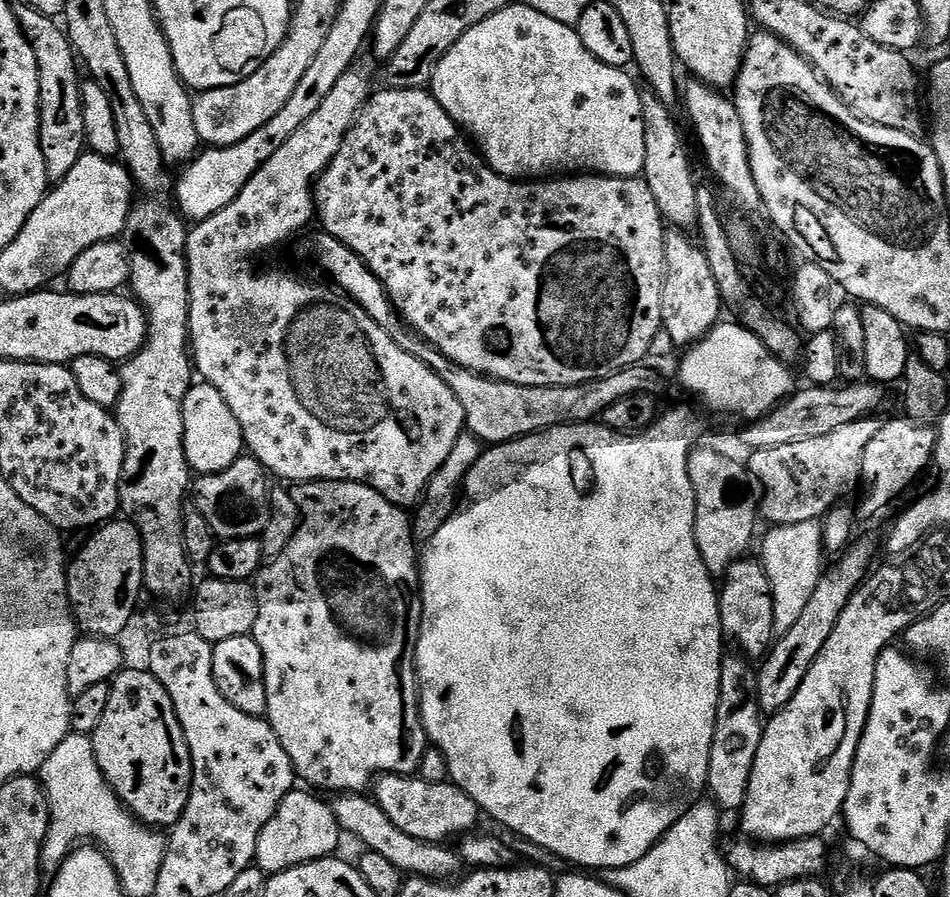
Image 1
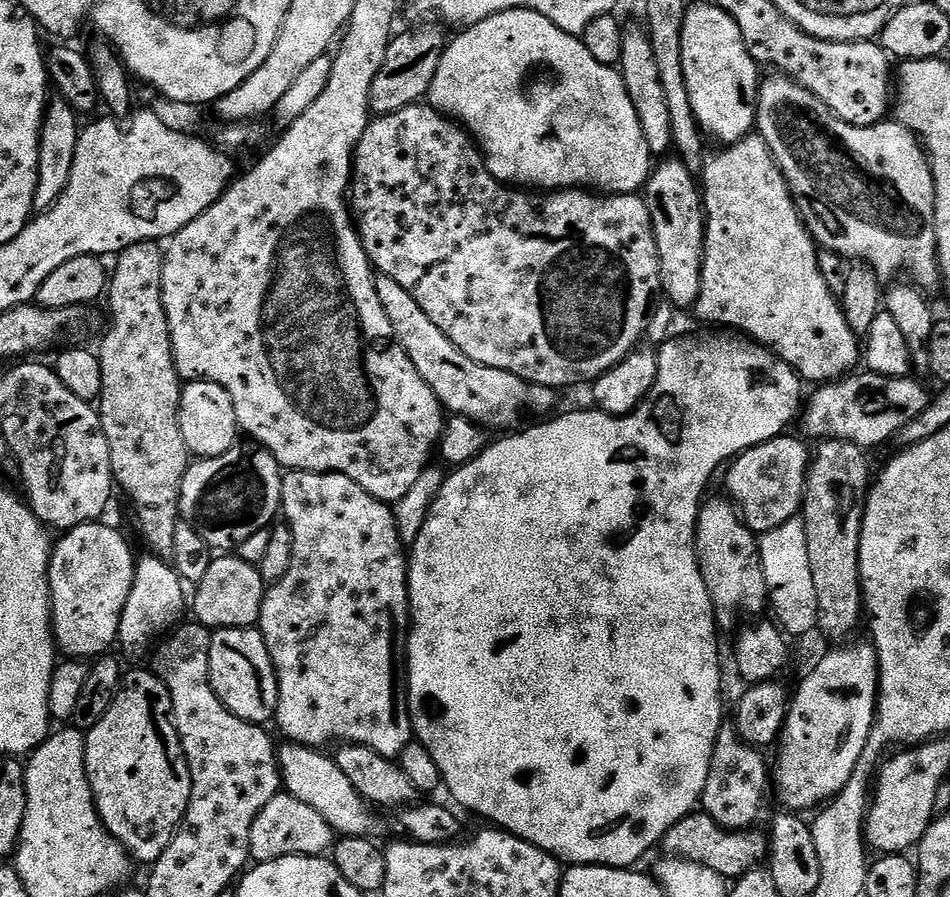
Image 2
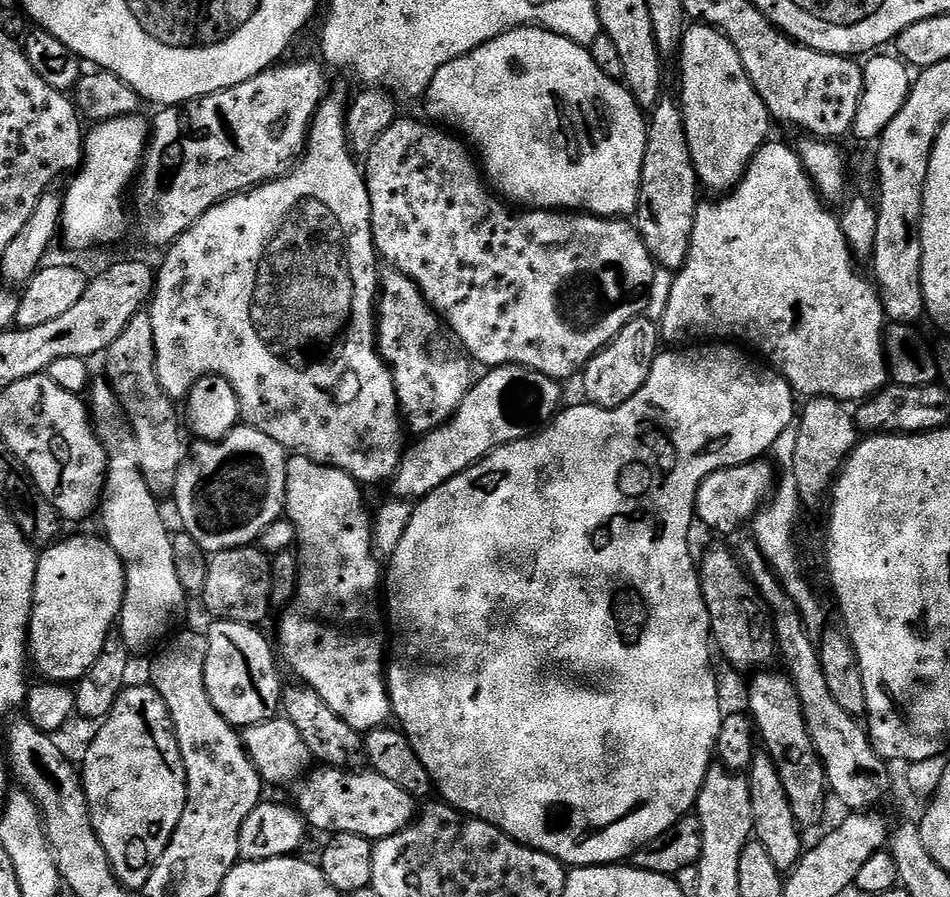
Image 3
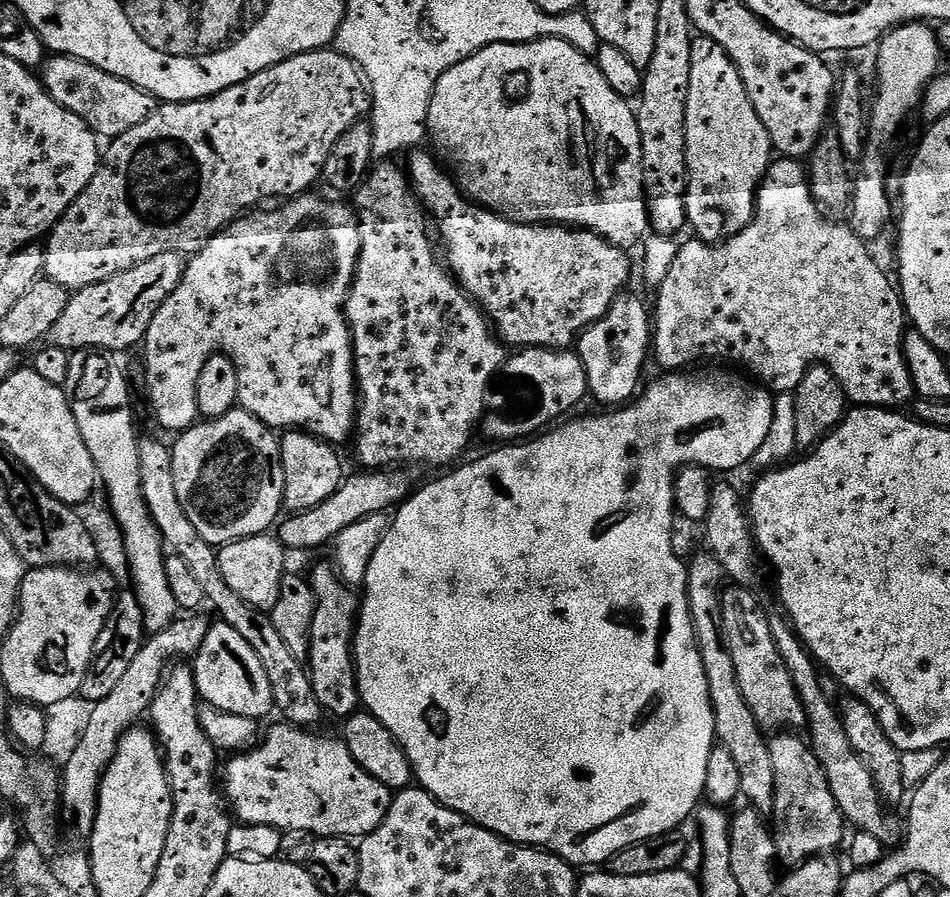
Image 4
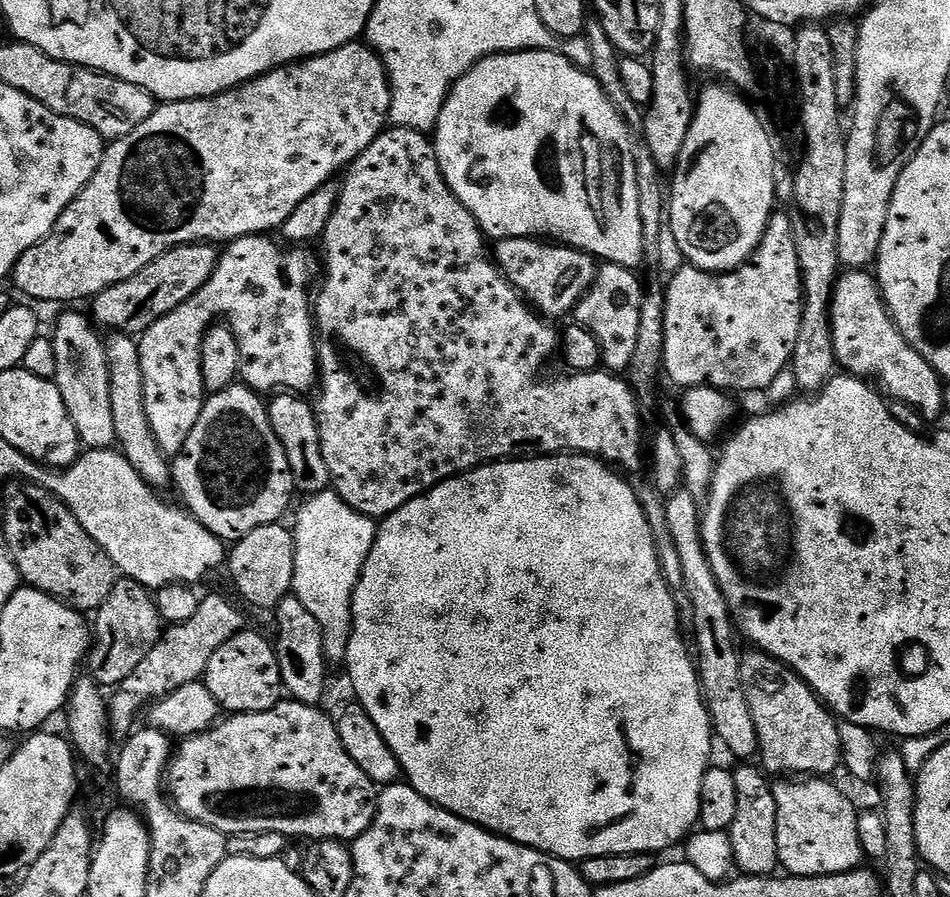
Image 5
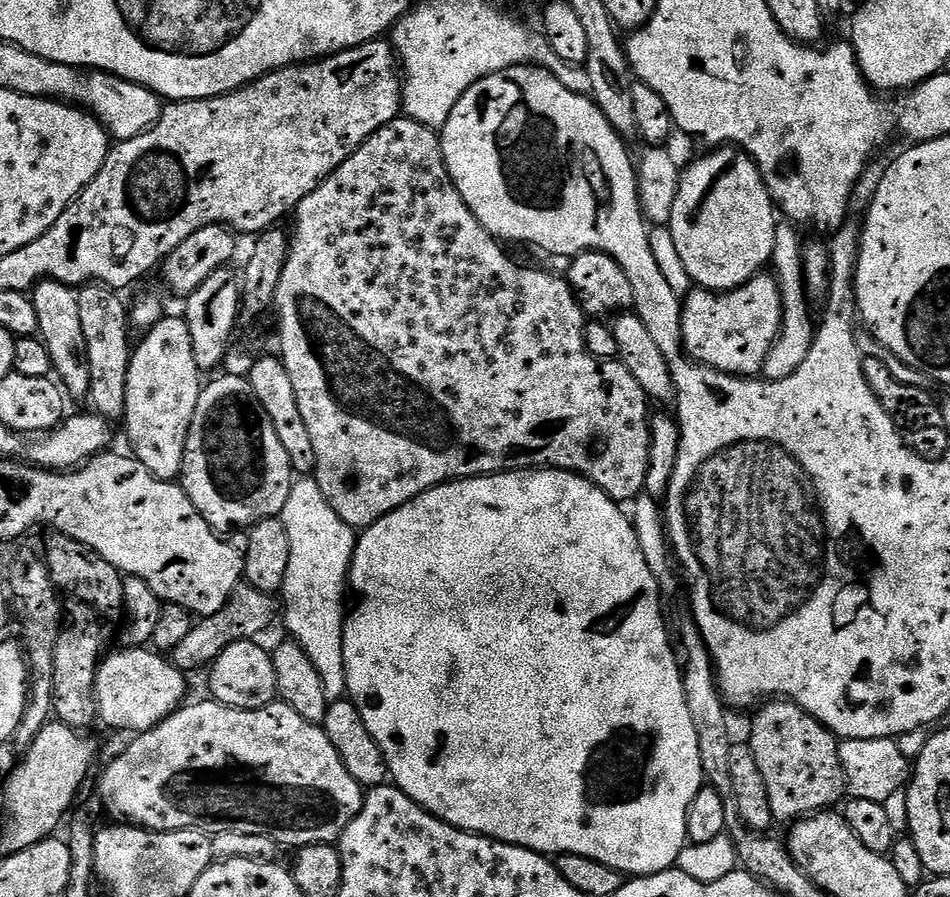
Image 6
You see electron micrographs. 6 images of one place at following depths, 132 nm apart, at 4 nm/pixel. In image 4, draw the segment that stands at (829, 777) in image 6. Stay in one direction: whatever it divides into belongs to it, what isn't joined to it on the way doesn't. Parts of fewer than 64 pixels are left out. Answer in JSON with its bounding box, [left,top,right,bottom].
[722,586,807,734]

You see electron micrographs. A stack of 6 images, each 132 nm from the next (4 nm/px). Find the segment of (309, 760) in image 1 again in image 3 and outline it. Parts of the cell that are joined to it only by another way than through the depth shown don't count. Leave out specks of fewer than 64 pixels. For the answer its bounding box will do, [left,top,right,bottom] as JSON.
[278,455,393,734]

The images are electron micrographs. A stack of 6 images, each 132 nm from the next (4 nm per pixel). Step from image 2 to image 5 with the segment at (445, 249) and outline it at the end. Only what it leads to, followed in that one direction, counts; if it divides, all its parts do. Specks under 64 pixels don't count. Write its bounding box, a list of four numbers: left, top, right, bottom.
[494,238,598,318]

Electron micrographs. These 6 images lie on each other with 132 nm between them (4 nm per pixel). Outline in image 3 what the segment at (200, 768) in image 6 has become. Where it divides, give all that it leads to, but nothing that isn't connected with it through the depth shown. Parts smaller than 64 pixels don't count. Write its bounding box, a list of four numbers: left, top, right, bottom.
[294,767,418,842]

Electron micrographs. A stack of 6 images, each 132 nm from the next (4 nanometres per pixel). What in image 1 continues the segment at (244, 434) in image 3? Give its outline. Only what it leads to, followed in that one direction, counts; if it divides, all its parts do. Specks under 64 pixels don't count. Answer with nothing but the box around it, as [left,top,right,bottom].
[194,454,272,540]

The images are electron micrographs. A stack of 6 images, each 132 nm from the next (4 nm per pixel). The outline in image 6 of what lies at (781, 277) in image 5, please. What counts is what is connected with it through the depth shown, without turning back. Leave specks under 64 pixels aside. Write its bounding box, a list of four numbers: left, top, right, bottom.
[680,274,783,378]

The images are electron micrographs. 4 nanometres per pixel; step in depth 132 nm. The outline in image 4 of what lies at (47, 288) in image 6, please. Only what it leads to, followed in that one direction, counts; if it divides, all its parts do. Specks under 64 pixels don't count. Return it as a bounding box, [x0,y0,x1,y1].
[65,349,179,634]

